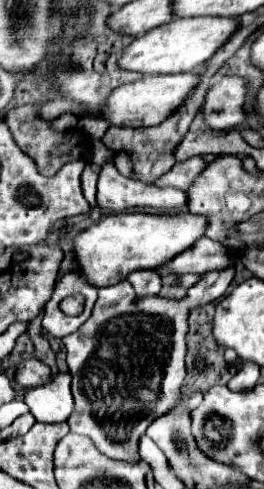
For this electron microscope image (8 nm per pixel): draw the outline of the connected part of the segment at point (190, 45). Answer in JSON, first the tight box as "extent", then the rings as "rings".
{"extent":[117,17,237,75],"rings":[[[191,17],[191,19],[171,19],[165,25],[159,25],[139,37],[135,37],[127,47],[121,59],[117,61],[119,69],[135,71],[141,75],[159,75],[159,73],[191,73],[199,63],[205,63],[235,31],[237,19],[223,17]]]}

